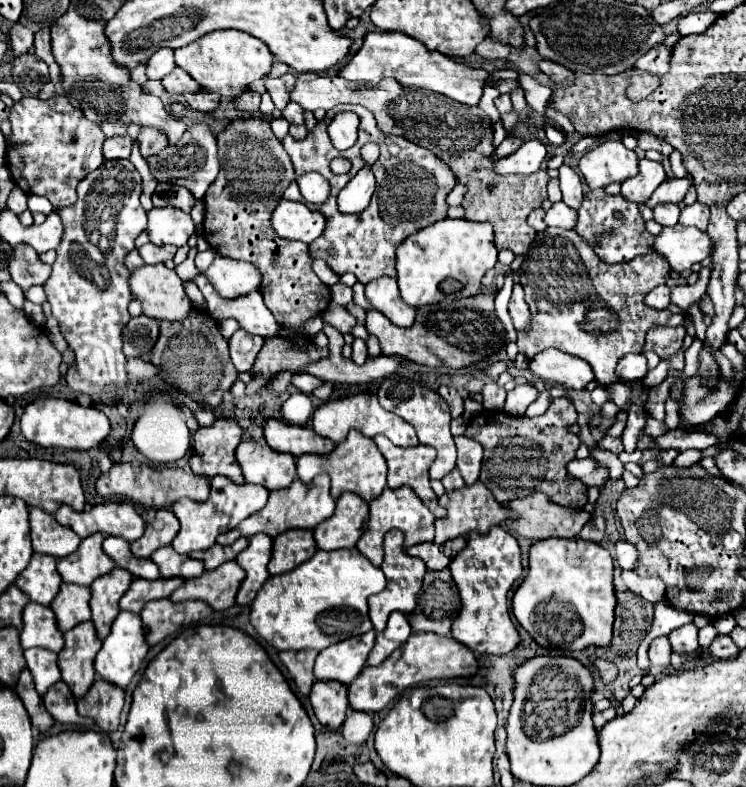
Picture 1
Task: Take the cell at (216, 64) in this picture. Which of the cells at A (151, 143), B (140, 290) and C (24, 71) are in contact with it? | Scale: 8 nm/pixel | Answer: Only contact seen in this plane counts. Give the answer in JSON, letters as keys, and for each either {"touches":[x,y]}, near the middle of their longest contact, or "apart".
{"A":"apart","B":"apart","C":"apart"}

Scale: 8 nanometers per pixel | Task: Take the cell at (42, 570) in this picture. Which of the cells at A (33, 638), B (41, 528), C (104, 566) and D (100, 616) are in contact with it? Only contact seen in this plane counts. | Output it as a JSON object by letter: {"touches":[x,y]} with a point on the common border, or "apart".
{"A":{"touches":[39,603]},"B":{"touches":[45,553]},"C":{"touches":[57,570]},"D":"apart"}

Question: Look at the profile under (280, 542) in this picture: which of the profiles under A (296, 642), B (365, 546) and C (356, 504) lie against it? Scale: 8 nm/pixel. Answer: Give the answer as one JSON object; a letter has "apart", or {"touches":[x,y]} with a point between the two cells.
{"A":{"touches":[296,566]},"B":"apart","C":{"touches":[314,539]}}

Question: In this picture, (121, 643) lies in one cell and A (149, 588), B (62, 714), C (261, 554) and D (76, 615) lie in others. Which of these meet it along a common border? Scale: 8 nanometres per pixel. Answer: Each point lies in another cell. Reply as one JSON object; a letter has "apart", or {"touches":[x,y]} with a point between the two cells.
{"A":{"touches":[130,612]},"B":"apart","C":"apart","D":"apart"}

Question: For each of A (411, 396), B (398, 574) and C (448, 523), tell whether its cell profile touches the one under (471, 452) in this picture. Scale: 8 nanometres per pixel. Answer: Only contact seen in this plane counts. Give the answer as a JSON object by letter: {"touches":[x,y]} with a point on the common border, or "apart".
{"A":{"touches":[456,450]},"B":"apart","C":{"touches":[472,484]}}

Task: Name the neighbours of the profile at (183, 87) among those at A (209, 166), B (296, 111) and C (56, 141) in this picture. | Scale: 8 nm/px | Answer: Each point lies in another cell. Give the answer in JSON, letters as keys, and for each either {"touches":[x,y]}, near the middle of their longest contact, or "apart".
{"A":"apart","B":"apart","C":"apart"}

